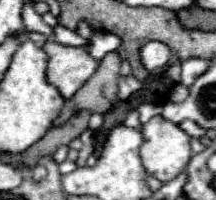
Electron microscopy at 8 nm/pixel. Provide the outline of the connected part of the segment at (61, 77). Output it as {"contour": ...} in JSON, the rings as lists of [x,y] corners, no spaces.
{"contour":[[[48,39],[44,51],[48,55],[48,83],[52,83],[64,99],[70,99],[98,67],[98,61],[82,47],[68,47]]]}

